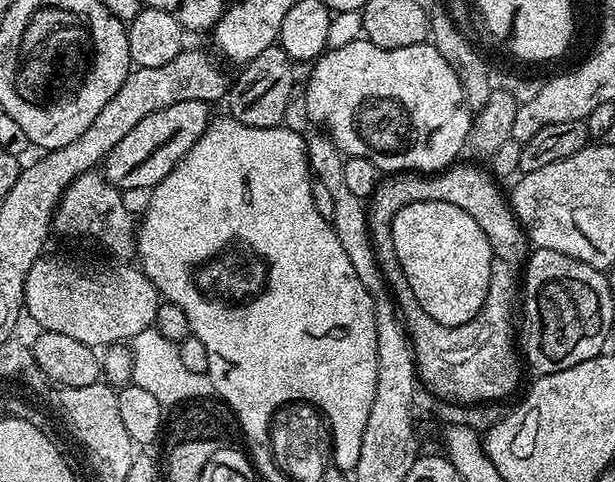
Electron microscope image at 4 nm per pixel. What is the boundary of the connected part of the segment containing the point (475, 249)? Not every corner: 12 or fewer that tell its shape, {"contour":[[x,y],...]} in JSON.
{"contour":[[466,210],[394,214],[418,306],[443,328],[476,317],[494,257]]}

